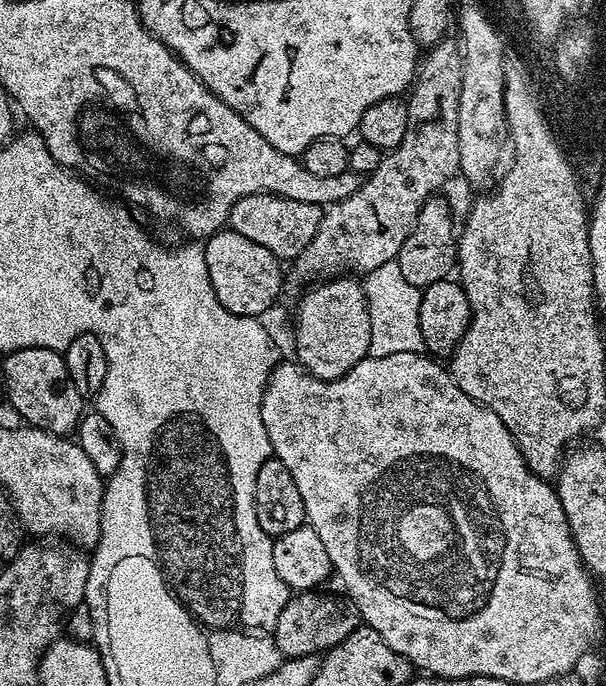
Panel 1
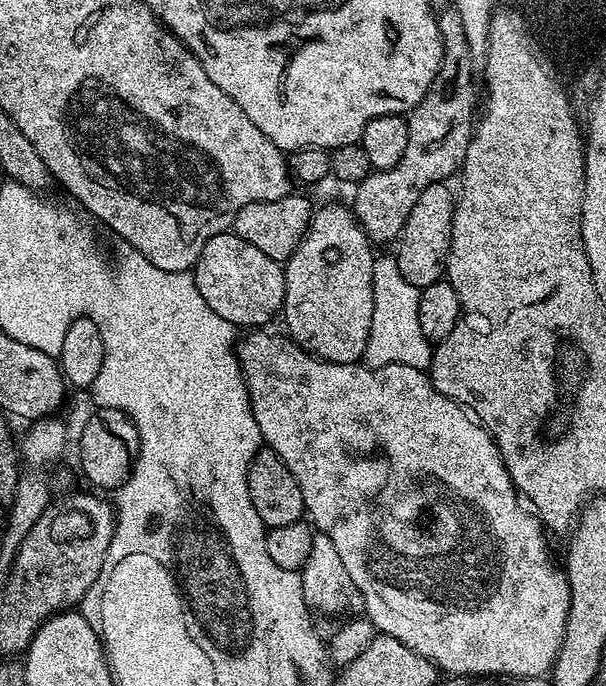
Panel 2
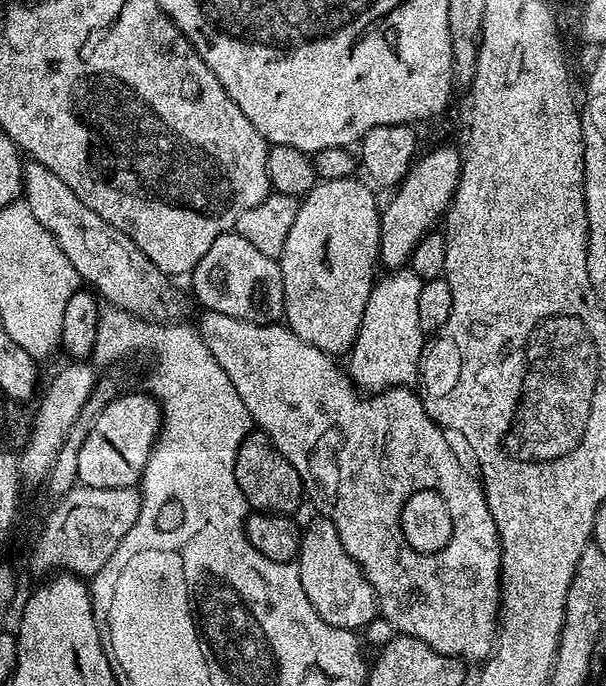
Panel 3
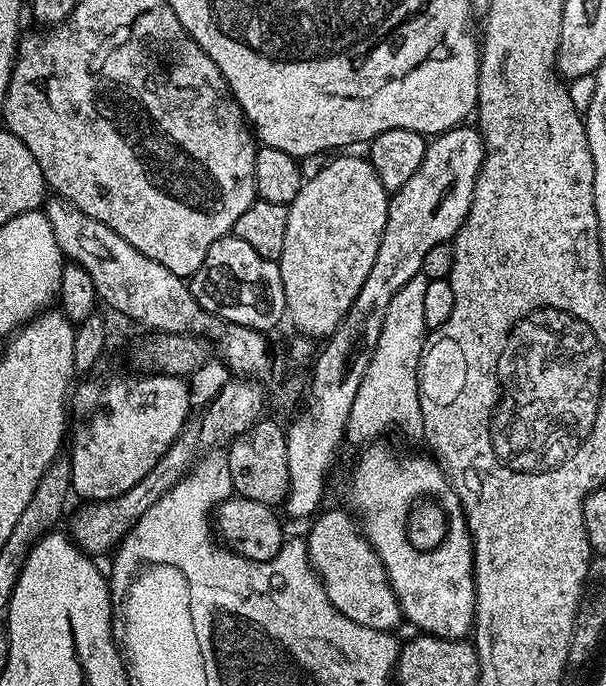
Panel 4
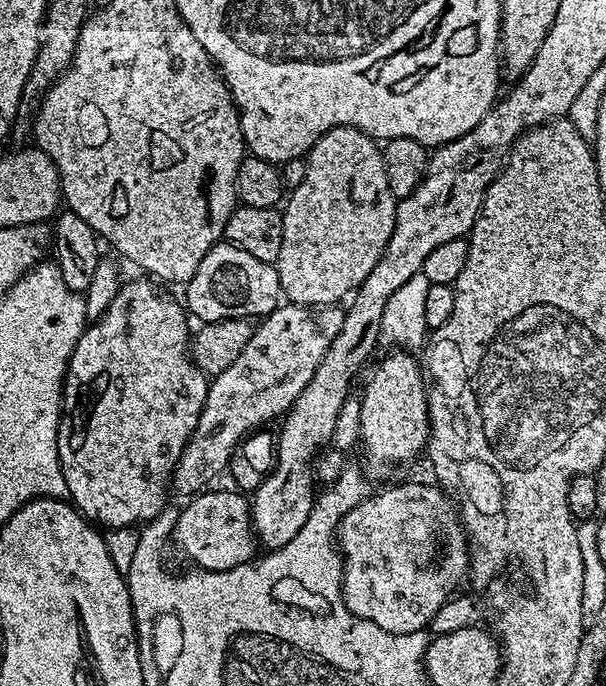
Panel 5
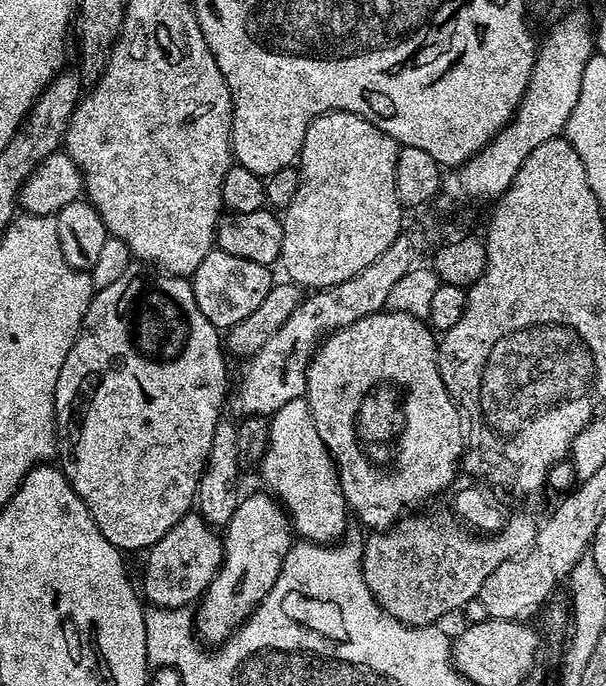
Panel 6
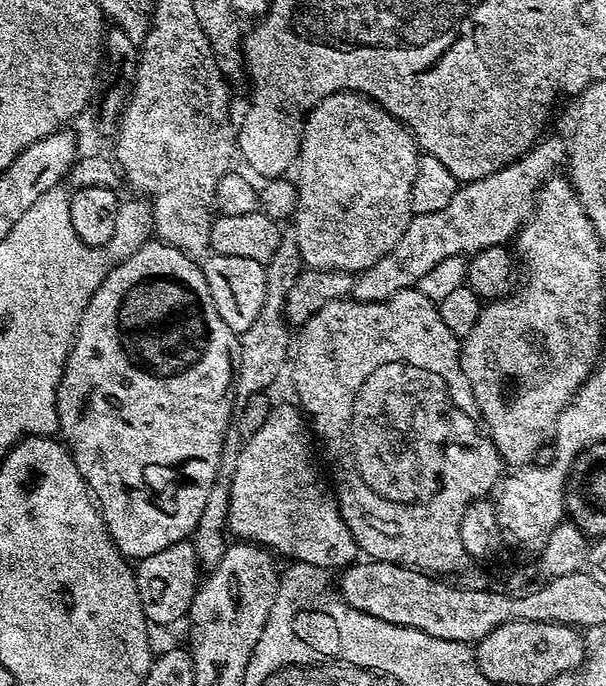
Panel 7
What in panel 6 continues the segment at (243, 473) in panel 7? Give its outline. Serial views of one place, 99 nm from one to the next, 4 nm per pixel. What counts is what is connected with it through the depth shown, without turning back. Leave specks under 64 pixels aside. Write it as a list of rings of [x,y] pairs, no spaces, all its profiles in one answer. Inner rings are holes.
[[[299,396],[286,402],[286,406],[272,413],[270,423],[272,425],[268,428],[268,449],[265,450],[264,461],[260,464],[260,476],[265,484],[263,487],[284,505],[284,510],[292,521],[297,537],[314,544],[331,545],[339,541],[350,527],[350,521],[348,521],[350,509],[340,485],[340,474],[336,469],[336,463],[332,461],[328,447],[318,434],[318,426],[314,426],[314,418],[310,414],[307,399]]]

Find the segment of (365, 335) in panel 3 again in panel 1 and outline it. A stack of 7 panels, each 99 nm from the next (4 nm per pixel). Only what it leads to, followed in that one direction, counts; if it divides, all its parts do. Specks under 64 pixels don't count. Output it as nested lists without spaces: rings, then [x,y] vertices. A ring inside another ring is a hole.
[[[399,259],[382,262],[378,270],[363,277],[362,287],[370,314],[370,350],[369,356],[386,358],[386,354],[406,354],[424,352],[422,326],[418,322],[421,289],[410,286],[402,275]]]

